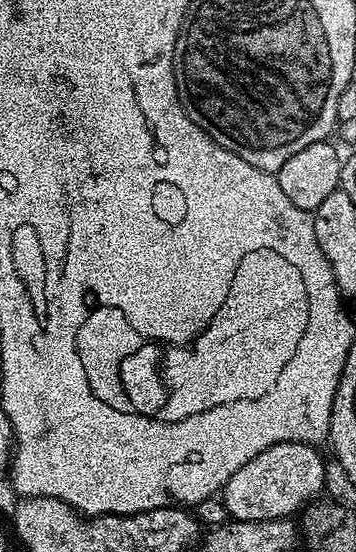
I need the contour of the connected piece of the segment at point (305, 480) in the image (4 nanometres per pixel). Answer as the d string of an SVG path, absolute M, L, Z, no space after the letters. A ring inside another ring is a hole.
M306 441L278 443L262 451L262 455L254 455L254 459L246 463L246 467L238 467L238 471L230 475L222 490L222 500L229 518L234 521L282 519L296 515L300 508L303 510L309 502L316 499L311 497L325 492L326 457L316 449L319 448L315 444Z

